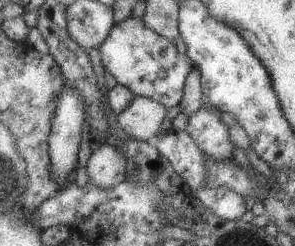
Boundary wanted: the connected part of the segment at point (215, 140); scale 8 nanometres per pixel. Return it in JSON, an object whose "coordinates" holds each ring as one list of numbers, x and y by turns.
{"coordinates":[[216,110,214,117,206,117,206,137,198,137,195,143,206,155,216,160,233,158,233,148,228,132,228,126,219,118,220,111]]}

